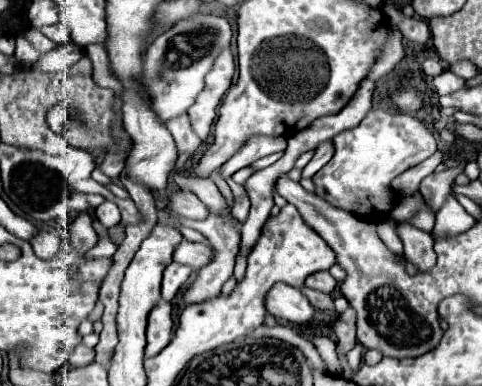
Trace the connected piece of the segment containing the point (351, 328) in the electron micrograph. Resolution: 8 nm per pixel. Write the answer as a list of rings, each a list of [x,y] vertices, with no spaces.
[[[346,309],[344,313],[340,313],[338,319],[334,319],[330,327],[334,329],[334,333],[338,337],[338,343],[336,343],[338,353],[348,353],[356,343],[356,315],[354,315],[354,309]]]

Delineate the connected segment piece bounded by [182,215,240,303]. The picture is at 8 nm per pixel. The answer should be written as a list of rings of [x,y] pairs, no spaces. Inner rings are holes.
[[[208,215],[206,221],[190,221],[190,219],[182,219],[182,223],[188,225],[188,227],[192,227],[192,229],[196,229],[196,231],[200,231],[200,233],[210,241],[210,245],[214,247],[214,259],[212,259],[212,263],[200,269],[200,273],[198,273],[194,285],[186,291],[184,301],[186,301],[186,303],[198,303],[198,301],[212,299],[212,297],[220,295],[222,285],[224,285],[226,279],[232,275],[232,269],[234,269],[234,257],[236,257],[236,253],[238,253],[238,249],[240,249],[240,231],[238,231],[238,227],[236,227],[238,221],[236,221],[236,219],[226,221],[226,219],[220,217],[220,215]]]

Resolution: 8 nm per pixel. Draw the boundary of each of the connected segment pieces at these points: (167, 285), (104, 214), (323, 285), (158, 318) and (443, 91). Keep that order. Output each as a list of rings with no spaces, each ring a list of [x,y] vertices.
[[[170,263],[166,269],[164,269],[164,279],[162,279],[162,299],[170,301],[178,289],[186,283],[186,279],[190,277],[192,269],[186,267],[186,265],[180,265],[180,263]]]
[[[104,201],[102,205],[96,207],[94,213],[96,213],[98,221],[100,221],[106,229],[110,229],[110,227],[114,227],[114,225],[120,223],[120,211],[118,211],[118,207],[116,207],[114,201]]]
[[[318,271],[306,279],[306,287],[312,287],[312,289],[324,291],[324,293],[332,293],[336,285],[338,285],[336,279],[328,271]]]
[[[160,301],[156,309],[150,311],[148,331],[146,331],[146,353],[144,357],[158,355],[172,339],[172,307],[166,301]]]
[[[446,69],[442,75],[438,75],[434,79],[434,89],[438,95],[448,95],[448,93],[454,93],[454,91],[460,91],[466,87],[466,79],[462,79],[460,75],[452,73],[450,69]]]

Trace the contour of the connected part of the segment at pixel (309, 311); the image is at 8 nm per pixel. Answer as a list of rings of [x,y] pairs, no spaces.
[[[278,283],[266,297],[268,313],[292,325],[308,325],[314,319],[314,307],[300,293],[300,289]]]

